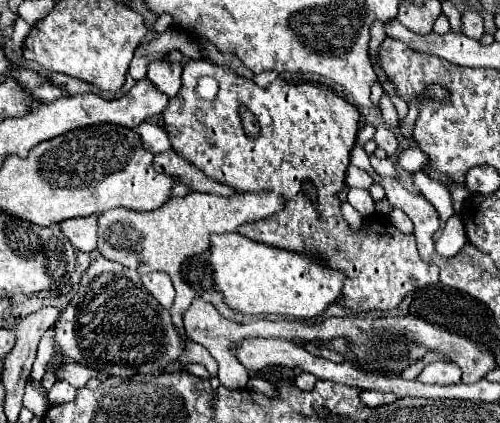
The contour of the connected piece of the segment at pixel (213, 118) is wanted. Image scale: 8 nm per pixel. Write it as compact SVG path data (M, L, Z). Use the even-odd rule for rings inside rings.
M188 61L182 71L182 87L176 97L170 99L170 105L164 111L166 131L172 141L172 149L194 163L206 175L232 185L242 191L272 191L280 193L286 199L286 209L268 219L240 225L238 233L250 239L256 239L266 245L274 245L290 251L306 251L318 253L328 265L336 269L344 269L348 279L344 285L344 299L340 305L354 311L380 309L388 311L398 307L398 303L416 289L438 283L438 267L428 265L420 259L416 251L416 241L412 235L400 233L388 219L378 221L374 215L364 219L362 229L352 229L340 213L340 201L337 193L345 186L346 170L350 164L350 151L356 143L360 113L348 103L344 97L332 93L332 89L322 85L300 83L292 85L284 79L274 79L268 87L258 87L254 81L238 75L230 67L216 65L212 61ZM202 75L218 75L220 91L214 101L204 101L196 95L196 79ZM245 107L256 116L260 125L258 137L248 137L244 131L244 123L238 112Z

